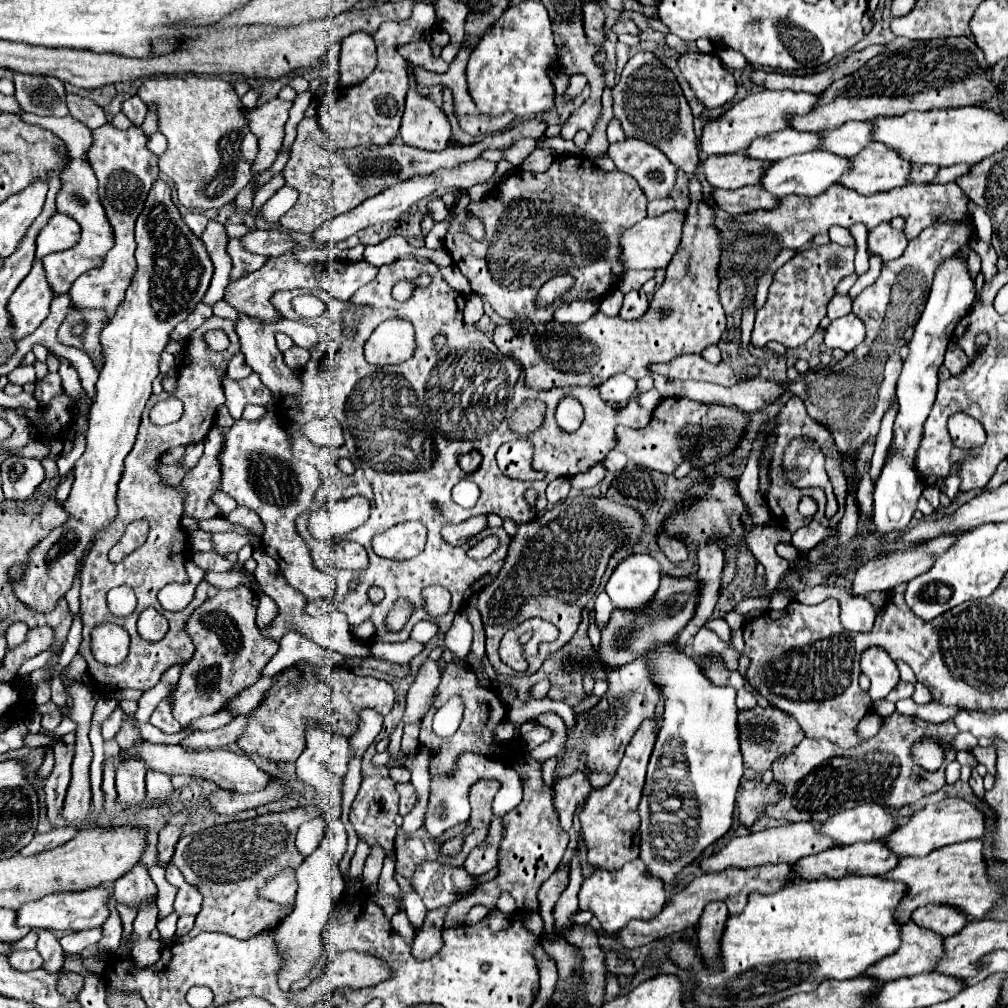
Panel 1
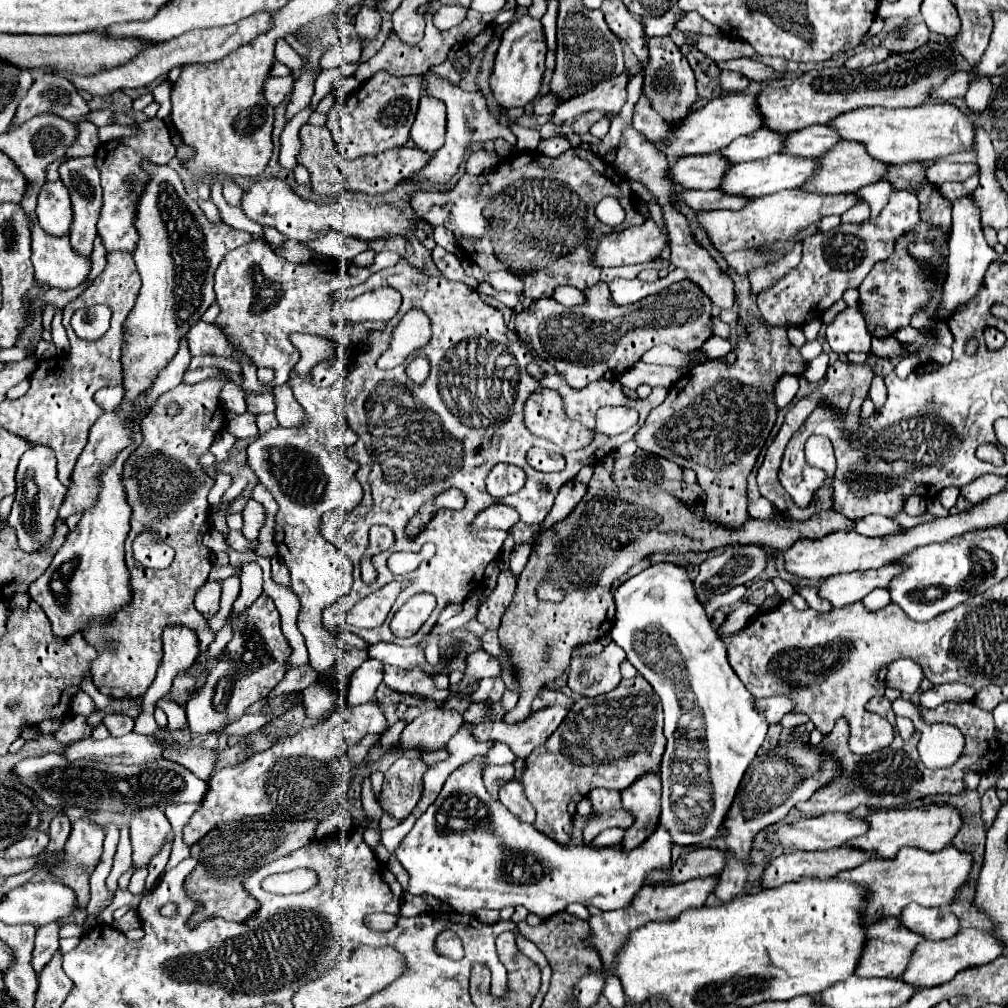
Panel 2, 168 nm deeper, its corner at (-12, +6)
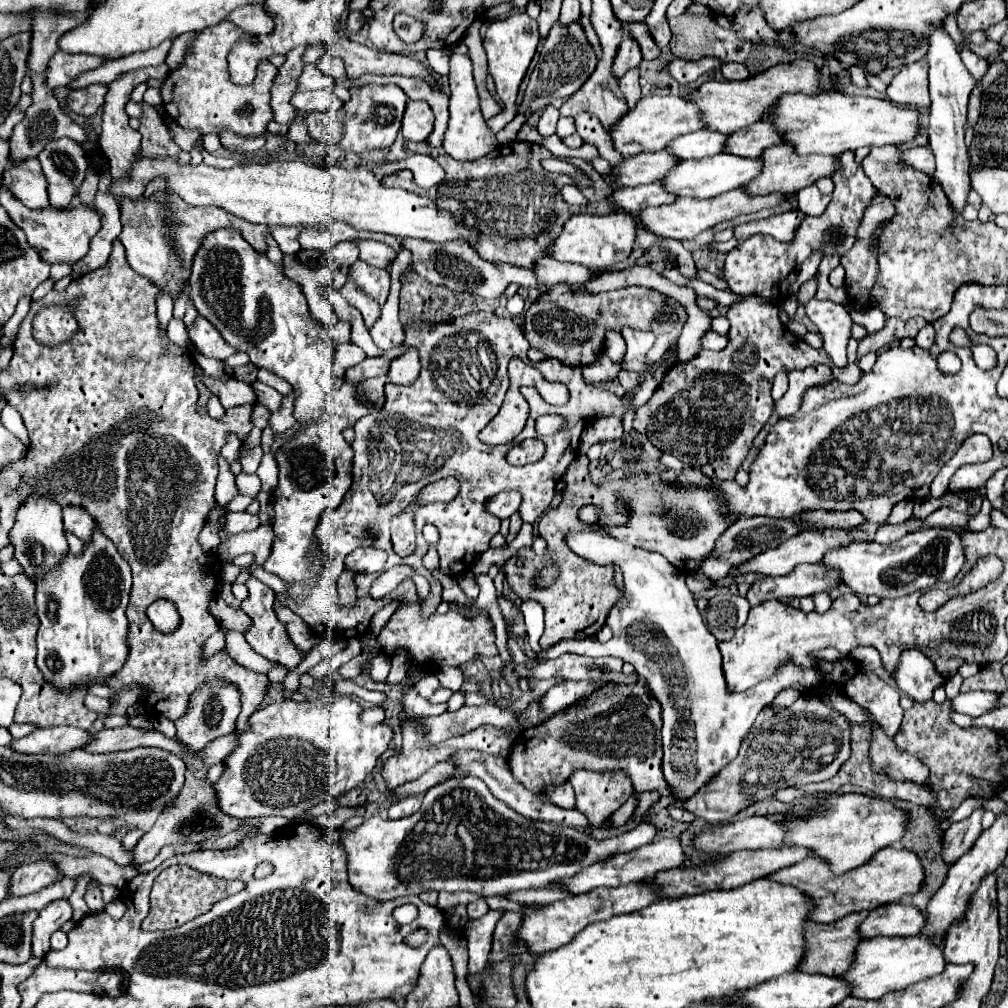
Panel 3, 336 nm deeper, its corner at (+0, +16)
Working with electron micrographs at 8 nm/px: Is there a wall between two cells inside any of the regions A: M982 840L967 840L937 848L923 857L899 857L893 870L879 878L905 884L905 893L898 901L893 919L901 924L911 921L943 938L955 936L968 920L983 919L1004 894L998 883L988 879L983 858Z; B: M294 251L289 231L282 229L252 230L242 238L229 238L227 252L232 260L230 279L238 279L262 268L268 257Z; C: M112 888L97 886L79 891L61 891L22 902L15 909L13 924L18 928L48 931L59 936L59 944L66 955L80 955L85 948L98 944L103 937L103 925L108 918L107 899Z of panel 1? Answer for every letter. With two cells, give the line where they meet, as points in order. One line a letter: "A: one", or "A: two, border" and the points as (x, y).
A: two, border (968, 919), (949, 906), (928, 903), (917, 907), (910, 915), (911, 920)
B: two, border (241, 238), (240, 241), (245, 249), (267, 257)
C: two, border (102, 927), (96, 926), (59, 934)

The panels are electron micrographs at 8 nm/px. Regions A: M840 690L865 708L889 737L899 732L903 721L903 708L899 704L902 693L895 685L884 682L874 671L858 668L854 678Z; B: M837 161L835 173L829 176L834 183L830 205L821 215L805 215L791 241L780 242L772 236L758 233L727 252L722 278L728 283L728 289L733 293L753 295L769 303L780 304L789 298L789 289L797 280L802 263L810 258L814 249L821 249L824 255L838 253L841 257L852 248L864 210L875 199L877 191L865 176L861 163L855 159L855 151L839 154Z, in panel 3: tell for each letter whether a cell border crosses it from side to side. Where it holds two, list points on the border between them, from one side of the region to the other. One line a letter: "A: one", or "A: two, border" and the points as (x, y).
A: one
B: one

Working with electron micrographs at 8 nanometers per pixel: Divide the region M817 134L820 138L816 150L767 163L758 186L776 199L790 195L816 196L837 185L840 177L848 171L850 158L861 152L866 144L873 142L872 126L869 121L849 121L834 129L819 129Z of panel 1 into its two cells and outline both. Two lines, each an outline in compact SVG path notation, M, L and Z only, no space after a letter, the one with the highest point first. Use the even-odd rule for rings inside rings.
M849 121L834 129L819 129L818 150L841 158L856 156L866 144L872 143L872 126L869 121Z
M818 149L811 150L811 152L767 163L767 167L761 173L758 186L768 192L768 195L775 196L776 199L790 195L816 196L833 185L837 185L840 177L848 171L849 165L850 159L848 158L841 158Z

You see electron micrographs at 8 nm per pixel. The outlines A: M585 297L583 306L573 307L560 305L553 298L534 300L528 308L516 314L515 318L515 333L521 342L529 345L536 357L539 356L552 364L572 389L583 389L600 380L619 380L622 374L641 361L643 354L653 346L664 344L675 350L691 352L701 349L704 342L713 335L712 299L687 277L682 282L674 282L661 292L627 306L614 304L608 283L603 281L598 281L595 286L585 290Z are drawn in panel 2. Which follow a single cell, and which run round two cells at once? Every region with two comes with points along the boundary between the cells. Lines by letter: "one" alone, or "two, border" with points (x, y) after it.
A: one

